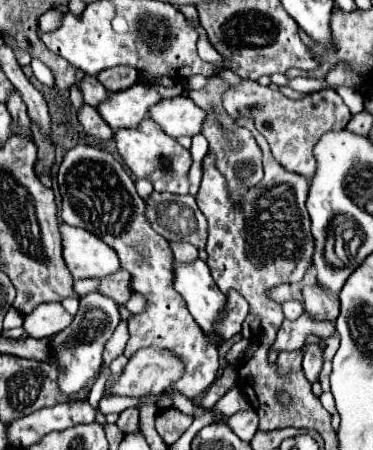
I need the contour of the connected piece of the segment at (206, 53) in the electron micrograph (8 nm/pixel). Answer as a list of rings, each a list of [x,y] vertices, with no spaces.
[[[187,20],[187,24],[189,24],[189,26],[195,28],[195,30],[199,32],[199,40],[197,42],[197,52],[200,58],[202,60],[205,60],[206,62],[217,64],[217,67],[221,71],[223,58],[210,44],[207,38],[207,33],[203,29],[203,27],[200,25],[198,21],[189,22]]]

